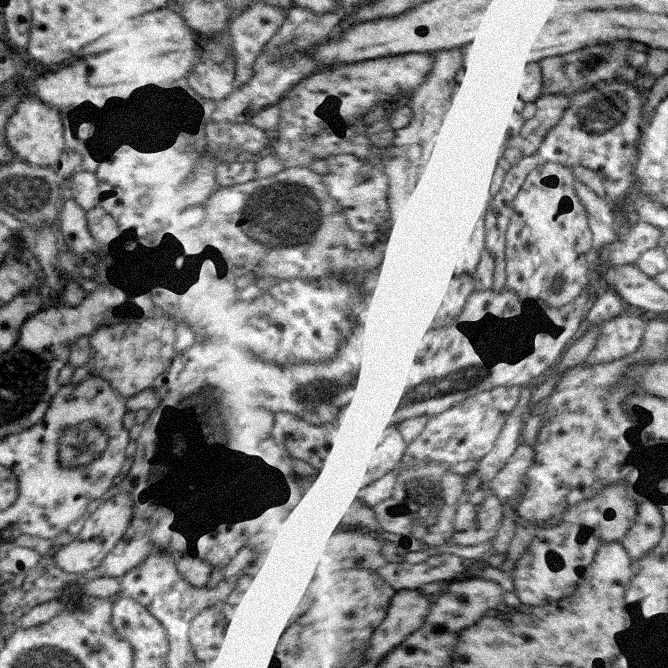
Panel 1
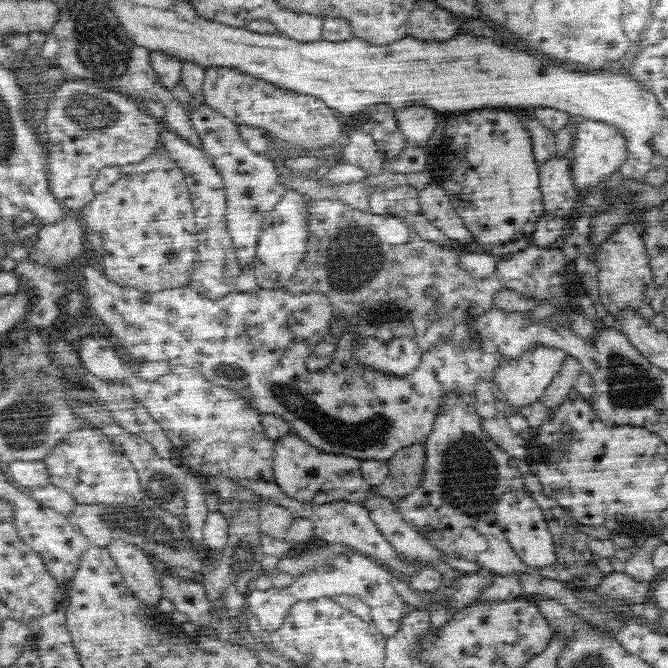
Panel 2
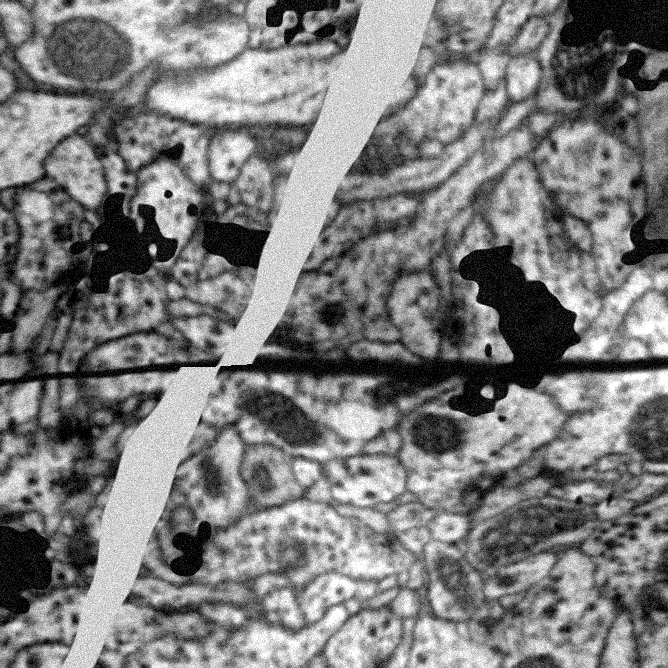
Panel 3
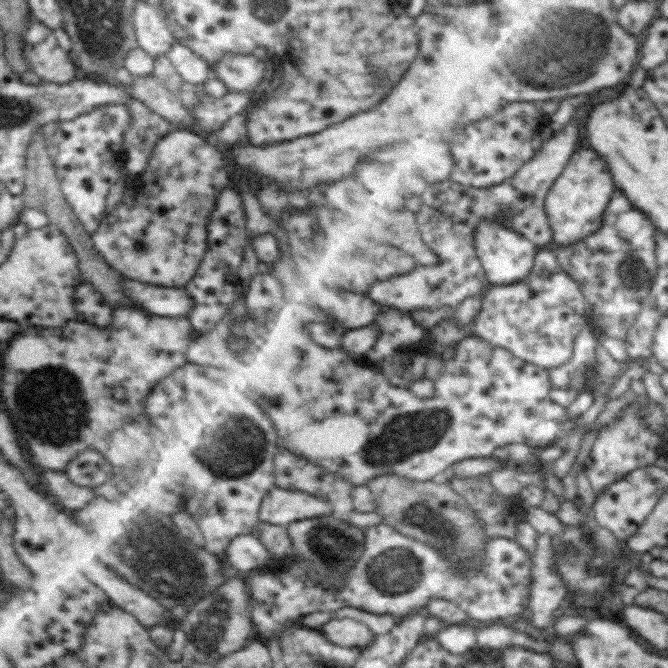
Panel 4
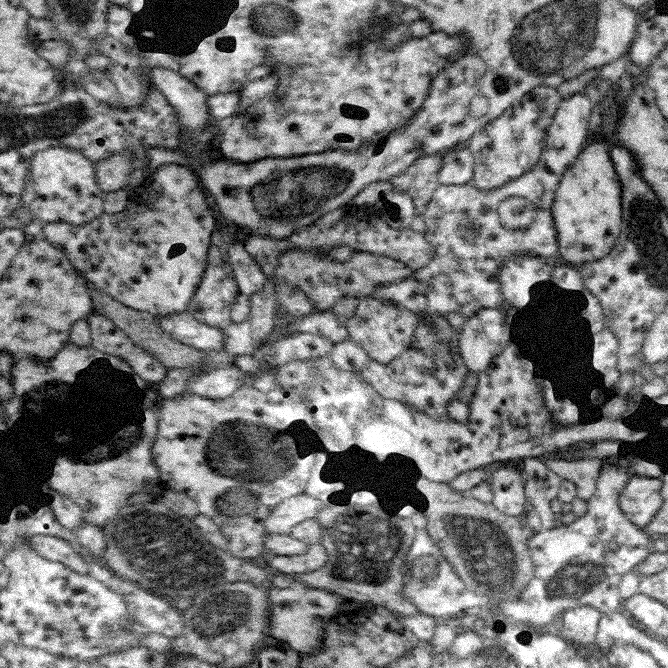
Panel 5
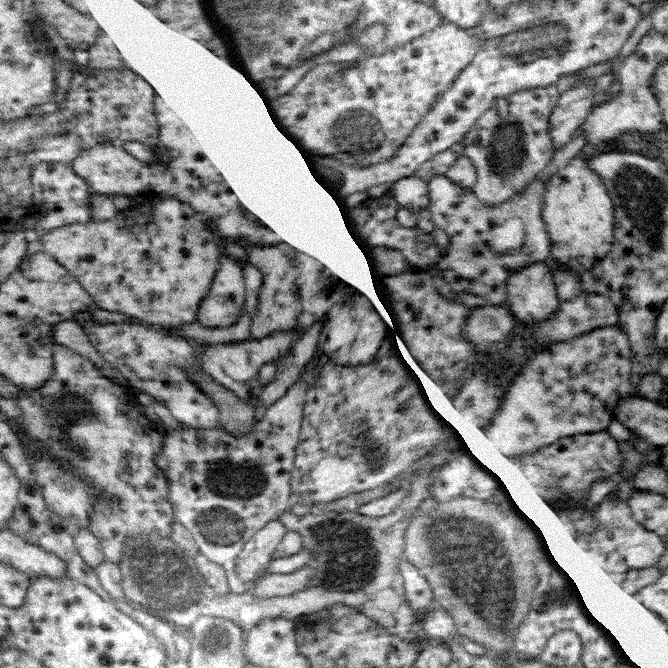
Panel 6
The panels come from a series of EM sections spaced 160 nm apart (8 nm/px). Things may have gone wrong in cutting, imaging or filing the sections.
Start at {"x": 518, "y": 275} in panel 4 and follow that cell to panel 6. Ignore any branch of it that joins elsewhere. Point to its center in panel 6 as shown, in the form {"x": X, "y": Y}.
{"x": 531, "y": 297}

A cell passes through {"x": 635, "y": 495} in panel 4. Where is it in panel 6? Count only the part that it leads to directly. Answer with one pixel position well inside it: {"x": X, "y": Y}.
{"x": 651, "y": 510}

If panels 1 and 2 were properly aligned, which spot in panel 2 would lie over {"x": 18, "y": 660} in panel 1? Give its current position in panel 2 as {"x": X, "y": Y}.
{"x": 613, "y": 652}

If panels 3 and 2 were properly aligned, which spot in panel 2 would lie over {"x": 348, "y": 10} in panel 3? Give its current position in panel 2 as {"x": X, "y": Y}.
{"x": 280, "y": 23}

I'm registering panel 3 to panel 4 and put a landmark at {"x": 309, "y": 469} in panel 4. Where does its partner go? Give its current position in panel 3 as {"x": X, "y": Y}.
{"x": 358, "y": 455}

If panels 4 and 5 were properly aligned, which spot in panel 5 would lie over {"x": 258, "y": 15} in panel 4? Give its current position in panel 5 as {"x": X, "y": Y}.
{"x": 259, "y": 24}

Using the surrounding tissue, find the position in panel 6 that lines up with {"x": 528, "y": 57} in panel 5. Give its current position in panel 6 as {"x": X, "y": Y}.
{"x": 517, "y": 58}

